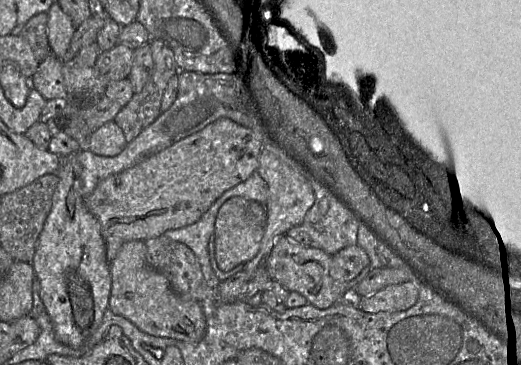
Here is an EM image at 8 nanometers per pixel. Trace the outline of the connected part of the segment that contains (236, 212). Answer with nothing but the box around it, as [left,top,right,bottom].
[215,197,267,271]

